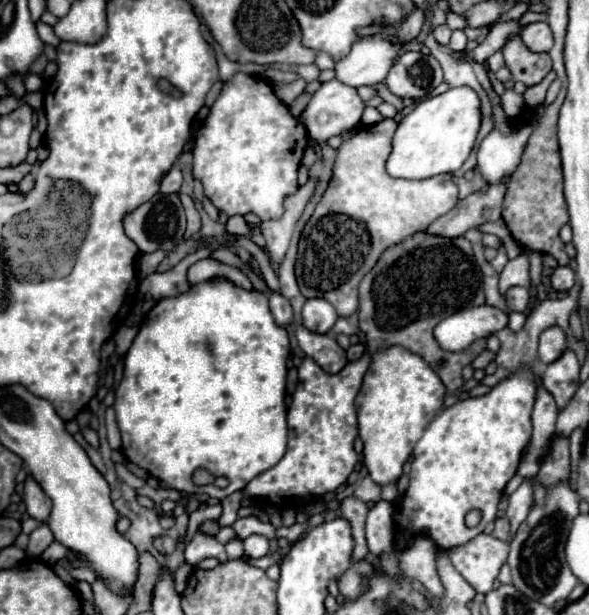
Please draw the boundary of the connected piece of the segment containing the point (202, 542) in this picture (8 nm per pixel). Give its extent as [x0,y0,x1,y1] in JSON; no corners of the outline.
[185,531,227,565]

